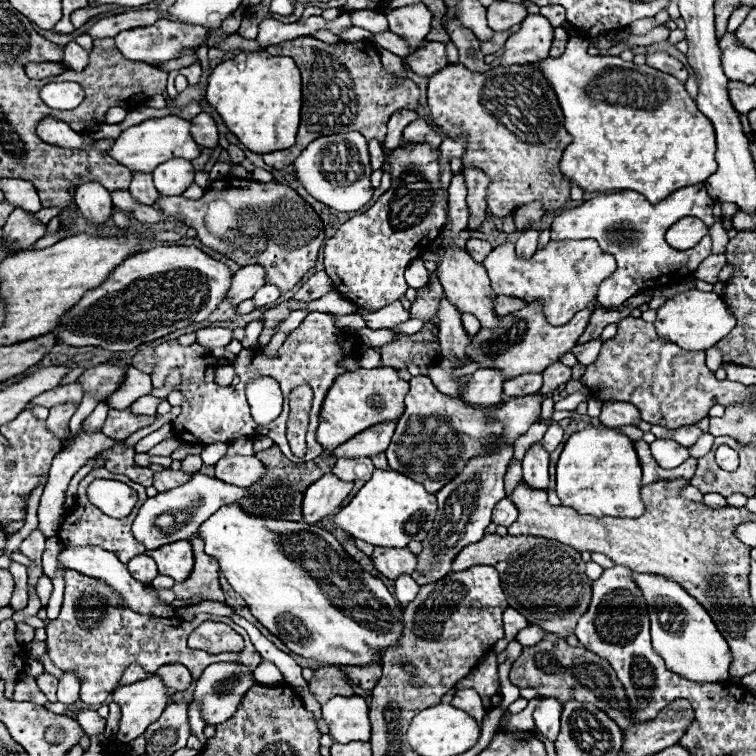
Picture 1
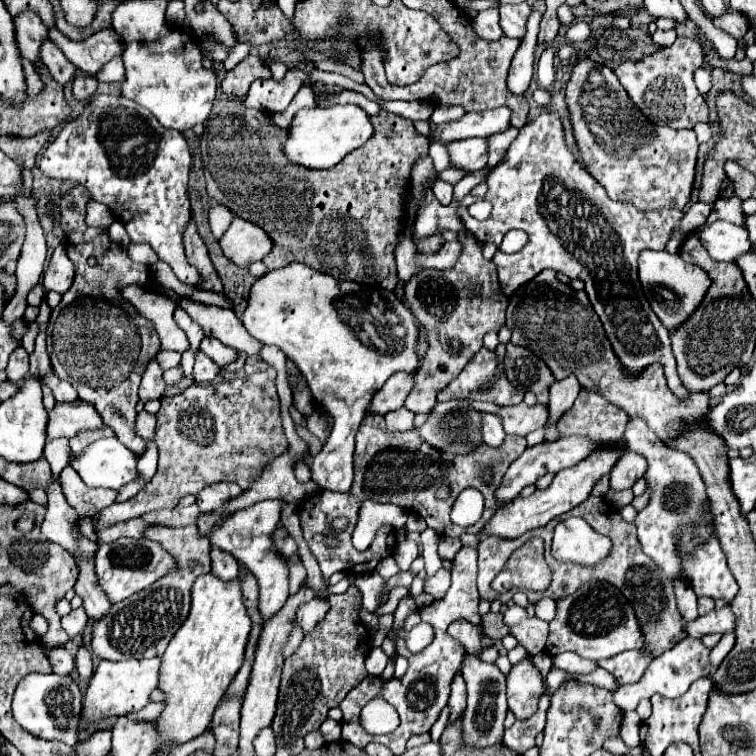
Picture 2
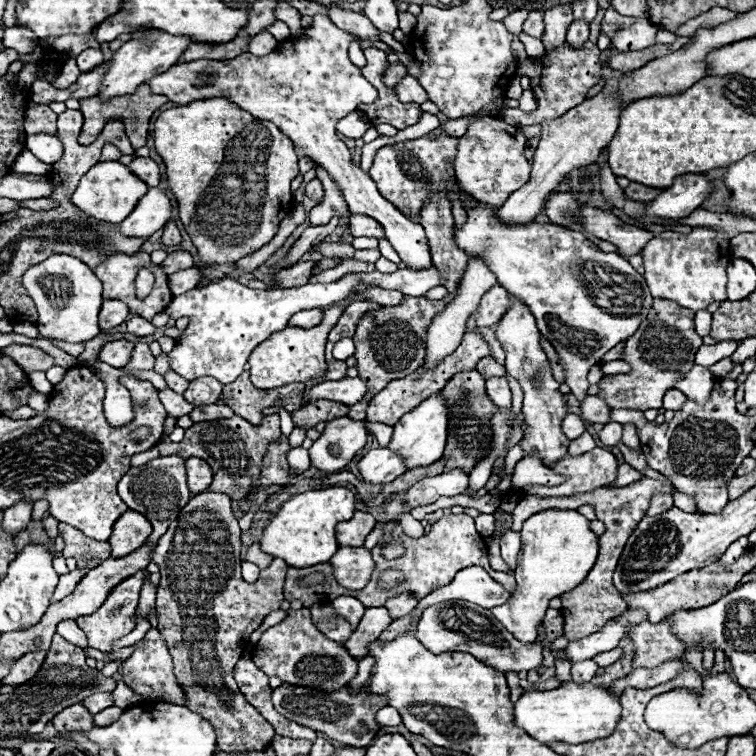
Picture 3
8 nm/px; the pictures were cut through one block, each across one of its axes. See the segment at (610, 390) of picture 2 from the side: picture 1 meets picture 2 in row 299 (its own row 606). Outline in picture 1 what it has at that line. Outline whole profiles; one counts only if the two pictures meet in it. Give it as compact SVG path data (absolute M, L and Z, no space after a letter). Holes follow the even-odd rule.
M490 534L490 536L484 536L480 542L462 548L462 552L458 552L458 556L452 562L452 572L468 570L470 566L478 566L478 564L494 566L500 572L500 576L504 578L504 592L506 592L508 604L514 610L518 610L520 614L524 614L524 618L530 624L538 624L548 632L554 632L558 636L572 634L578 618L588 610L590 578L584 574L586 562L580 558L578 550L574 550L566 544L560 544L558 540L548 540L548 538L540 538L540 536L496 536L496 534Z

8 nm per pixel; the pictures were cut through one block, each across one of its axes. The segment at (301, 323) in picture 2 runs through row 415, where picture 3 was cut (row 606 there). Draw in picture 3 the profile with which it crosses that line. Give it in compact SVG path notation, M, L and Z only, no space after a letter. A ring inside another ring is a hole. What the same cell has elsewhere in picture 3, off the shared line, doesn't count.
M338 596L338 598L334 598L330 602L330 606L334 608L336 614L342 614L342 618L346 618L350 622L350 626L354 626L354 630L356 630L358 622L360 622L360 618L362 618L362 614L366 610L362 606L362 602L356 600L354 596Z

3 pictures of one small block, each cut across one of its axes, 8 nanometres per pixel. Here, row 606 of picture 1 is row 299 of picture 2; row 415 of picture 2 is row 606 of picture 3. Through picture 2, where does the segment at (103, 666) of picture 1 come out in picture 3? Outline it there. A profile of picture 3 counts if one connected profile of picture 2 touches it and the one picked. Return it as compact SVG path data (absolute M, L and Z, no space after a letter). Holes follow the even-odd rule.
M136 572L134 576L122 580L106 598L106 602L90 616L82 616L82 618L76 618L78 626L84 630L86 638L88 638L88 646L86 648L94 648L94 650L100 650L100 652L110 652L112 650L112 644L120 638L124 638L126 634L130 634L136 624L134 624L134 612L136 612L136 606L138 606L138 596L140 596L140 588L142 588L142 582L144 582L144 572Z

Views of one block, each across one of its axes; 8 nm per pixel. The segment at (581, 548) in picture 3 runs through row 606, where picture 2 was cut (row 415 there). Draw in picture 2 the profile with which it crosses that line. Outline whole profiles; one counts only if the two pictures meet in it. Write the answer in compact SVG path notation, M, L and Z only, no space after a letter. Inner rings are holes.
M466 399L469 406L478 410L486 411L502 420L502 428L506 434L526 437L529 433L542 428L548 418L548 408L542 404L526 406L524 402L514 406L498 406L491 402L475 401Z

